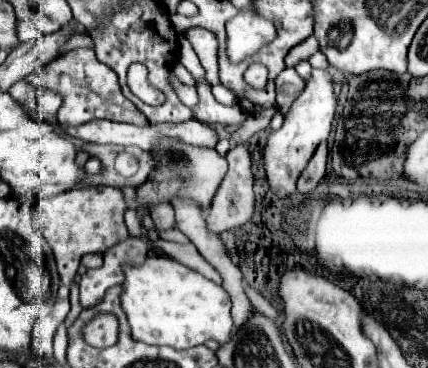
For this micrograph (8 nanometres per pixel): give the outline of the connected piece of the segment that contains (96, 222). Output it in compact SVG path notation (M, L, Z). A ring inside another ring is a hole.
M107 185L89 187L83 191L69 191L41 201L41 211L45 215L41 235L45 237L45 241L53 251L59 279L63 285L67 287L71 285L79 261L85 253L103 253L105 249L113 247L117 241L127 237L127 227L123 223L125 209L127 205L123 201L121 189Z

